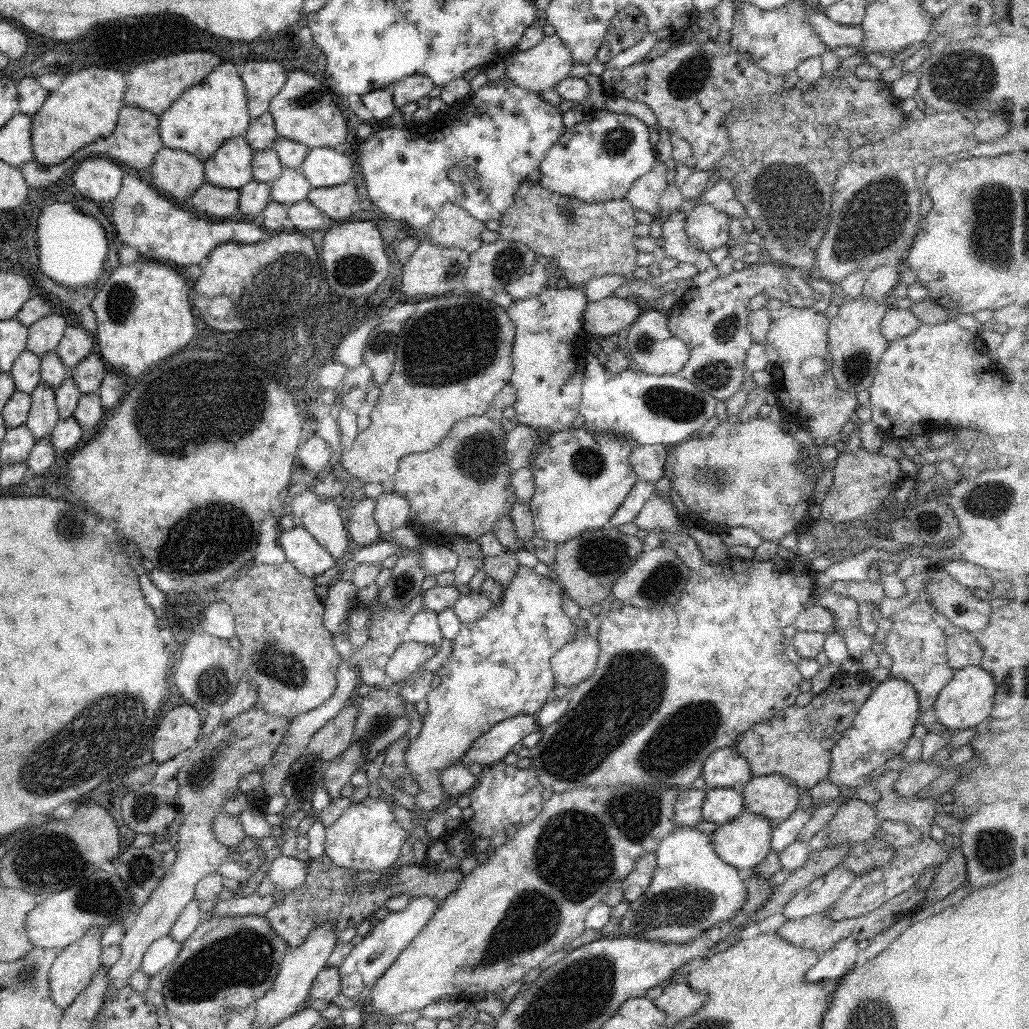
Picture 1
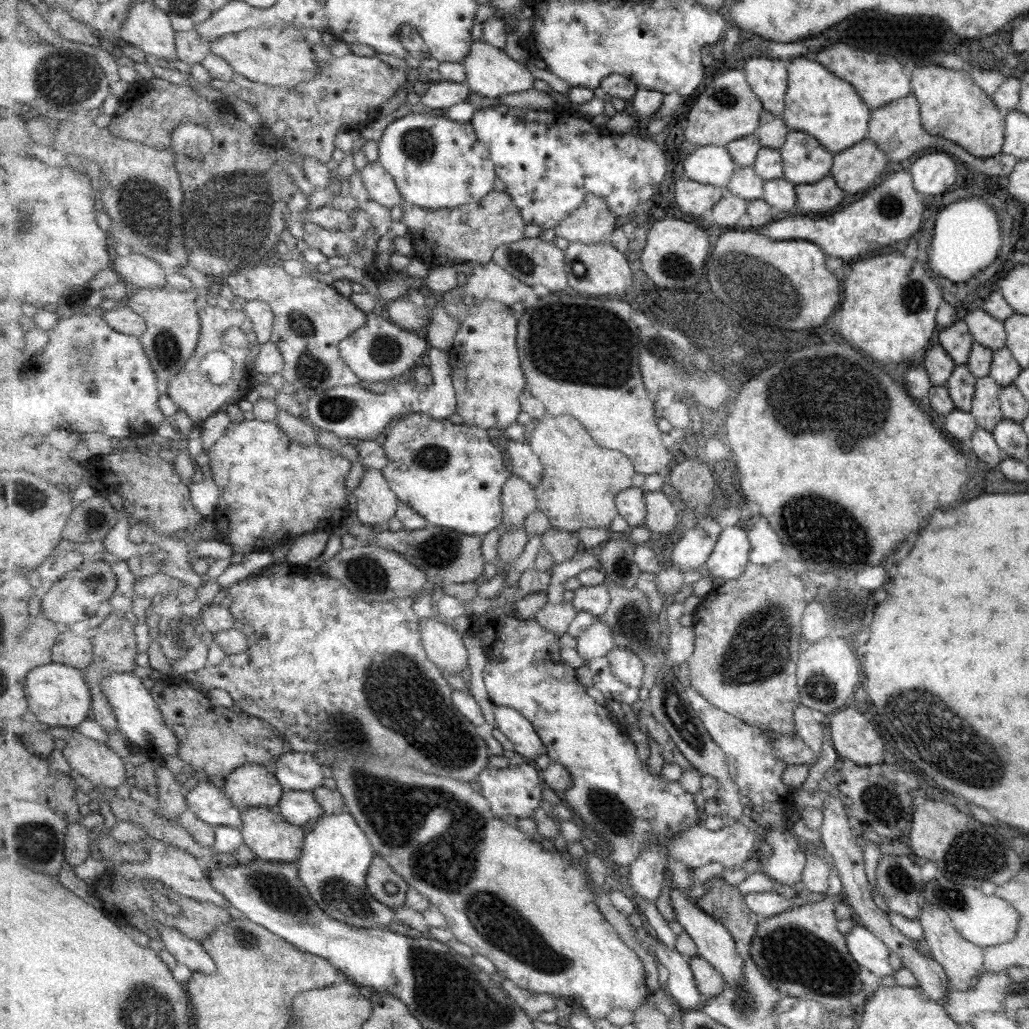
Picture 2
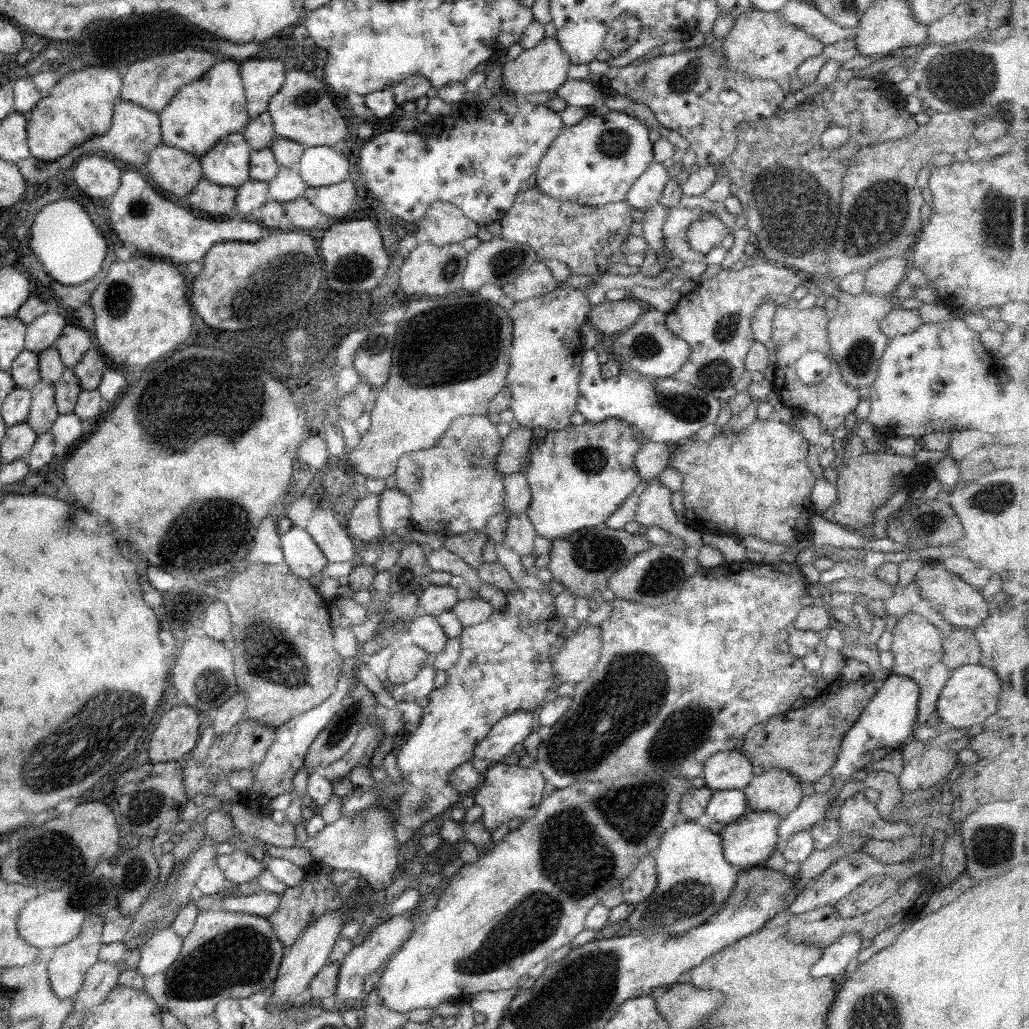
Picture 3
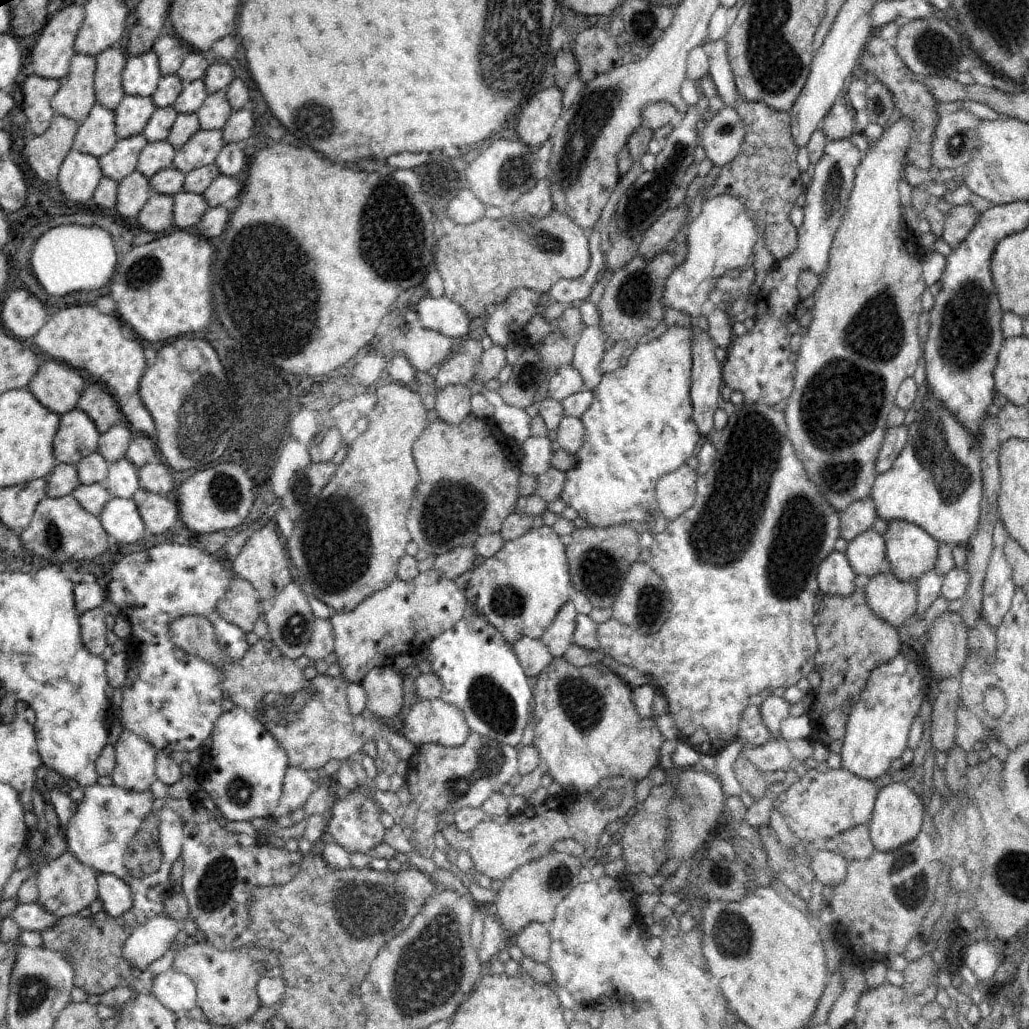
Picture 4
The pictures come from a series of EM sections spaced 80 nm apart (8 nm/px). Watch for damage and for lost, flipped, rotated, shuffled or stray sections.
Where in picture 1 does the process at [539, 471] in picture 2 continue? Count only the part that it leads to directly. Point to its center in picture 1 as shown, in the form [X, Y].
[519, 441]

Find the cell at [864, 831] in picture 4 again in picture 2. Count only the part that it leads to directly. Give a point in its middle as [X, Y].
[77, 650]

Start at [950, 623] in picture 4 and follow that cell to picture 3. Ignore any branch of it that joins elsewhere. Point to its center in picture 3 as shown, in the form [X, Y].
[857, 815]

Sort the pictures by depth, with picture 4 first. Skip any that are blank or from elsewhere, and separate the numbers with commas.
4, 1, 3, 2

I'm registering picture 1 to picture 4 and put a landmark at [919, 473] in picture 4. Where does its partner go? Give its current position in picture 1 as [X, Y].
[674, 888]

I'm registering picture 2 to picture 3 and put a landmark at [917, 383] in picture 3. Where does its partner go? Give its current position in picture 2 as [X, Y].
[111, 383]

